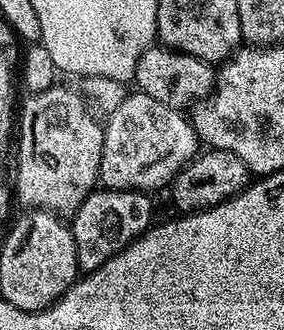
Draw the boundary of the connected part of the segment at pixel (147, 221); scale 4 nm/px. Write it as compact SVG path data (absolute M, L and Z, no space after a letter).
M95 189L80 204L72 216L72 229L76 244L76 260L79 271L99 270L112 256L116 256L126 245L139 238L151 225L151 195L137 190Z

